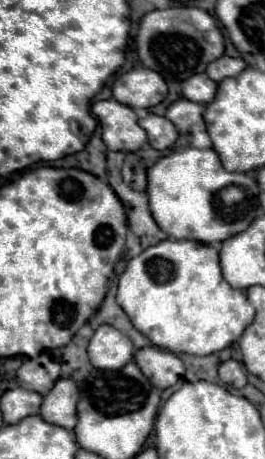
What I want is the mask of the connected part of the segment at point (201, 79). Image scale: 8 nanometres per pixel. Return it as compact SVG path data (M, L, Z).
M194 74L192 78L184 80L182 84L182 94L192 100L192 102L200 102L200 104L208 104L212 102L212 98L216 96L216 82L212 82L206 74Z

